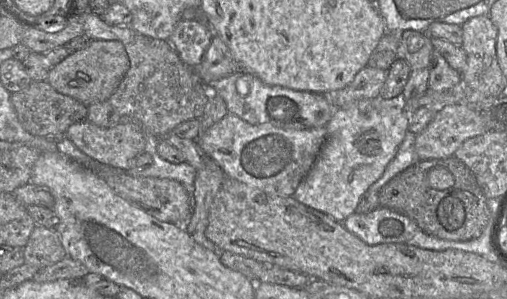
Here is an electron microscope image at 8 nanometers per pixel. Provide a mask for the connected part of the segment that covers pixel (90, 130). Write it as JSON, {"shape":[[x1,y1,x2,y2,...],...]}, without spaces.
{"shape":[[122,117,121,122,109,128,99,127,84,119,72,124,65,136,94,161,120,170,133,169,137,158,145,152,143,129,136,122,124,120]]}

